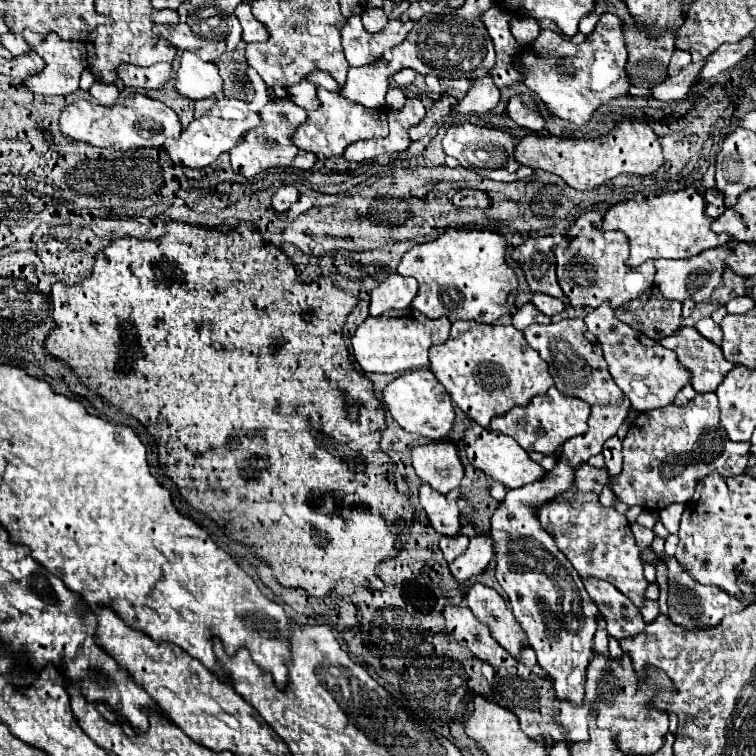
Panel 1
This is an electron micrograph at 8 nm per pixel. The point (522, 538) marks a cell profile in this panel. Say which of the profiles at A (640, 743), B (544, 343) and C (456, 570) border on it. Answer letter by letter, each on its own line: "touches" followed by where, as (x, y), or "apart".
A: touches (585, 680)
B: touches (610, 403)
C: touches (492, 546)

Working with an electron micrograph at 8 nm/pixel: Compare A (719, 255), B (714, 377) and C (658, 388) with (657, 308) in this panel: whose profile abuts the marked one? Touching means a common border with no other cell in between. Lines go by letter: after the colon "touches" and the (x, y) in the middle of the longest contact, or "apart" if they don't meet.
A: touches (665, 296)
B: touches (670, 334)
C: touches (633, 328)

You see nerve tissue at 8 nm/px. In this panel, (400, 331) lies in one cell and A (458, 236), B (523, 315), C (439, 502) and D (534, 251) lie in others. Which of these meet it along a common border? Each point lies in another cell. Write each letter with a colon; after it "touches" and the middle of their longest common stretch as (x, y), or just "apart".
A: touches (431, 318)
B: apart
C: apart
D: apart

